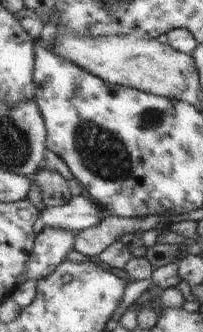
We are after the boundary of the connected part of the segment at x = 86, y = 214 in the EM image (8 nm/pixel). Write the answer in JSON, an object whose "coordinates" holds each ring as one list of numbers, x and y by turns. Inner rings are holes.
{"coordinates":[[72,198,60,208,44,208,42,224,44,228,58,228,66,232,82,232,94,228,102,222,102,212,88,198]]}

